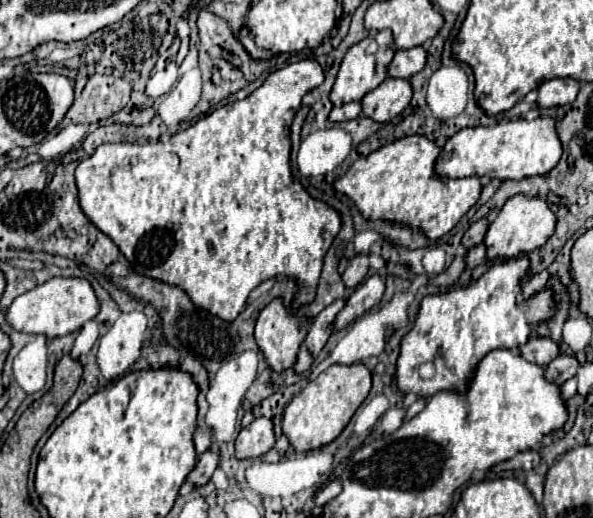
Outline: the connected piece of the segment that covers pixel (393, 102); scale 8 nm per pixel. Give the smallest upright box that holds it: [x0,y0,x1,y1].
[362,78,412,122]

